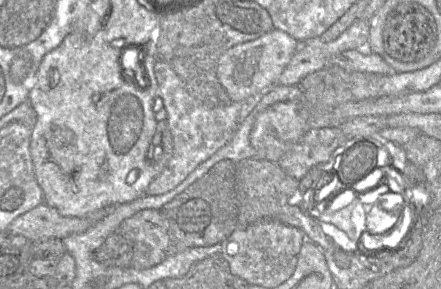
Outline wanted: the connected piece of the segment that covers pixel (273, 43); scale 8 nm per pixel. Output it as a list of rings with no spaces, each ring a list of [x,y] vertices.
[[[274,28],[255,40],[238,44],[225,51],[218,60],[217,78],[232,102],[257,99],[270,87],[278,84],[280,75],[299,46],[299,41]]]

